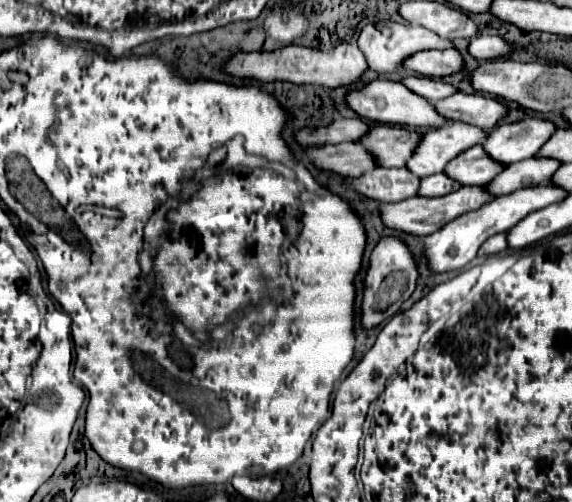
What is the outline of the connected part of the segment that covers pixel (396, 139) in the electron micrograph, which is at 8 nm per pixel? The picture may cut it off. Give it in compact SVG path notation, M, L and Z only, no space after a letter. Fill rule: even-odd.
M371 125L369 131L357 141L361 143L379 167L405 167L407 159L421 139L419 133L393 127L393 125Z

